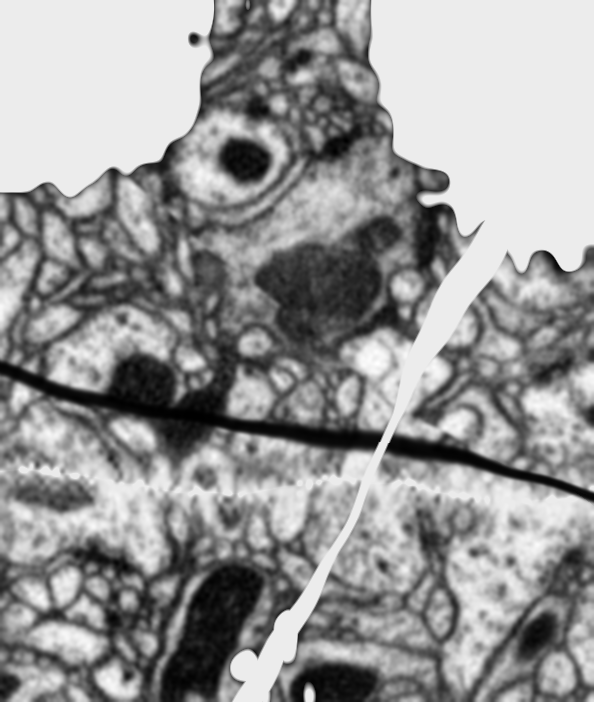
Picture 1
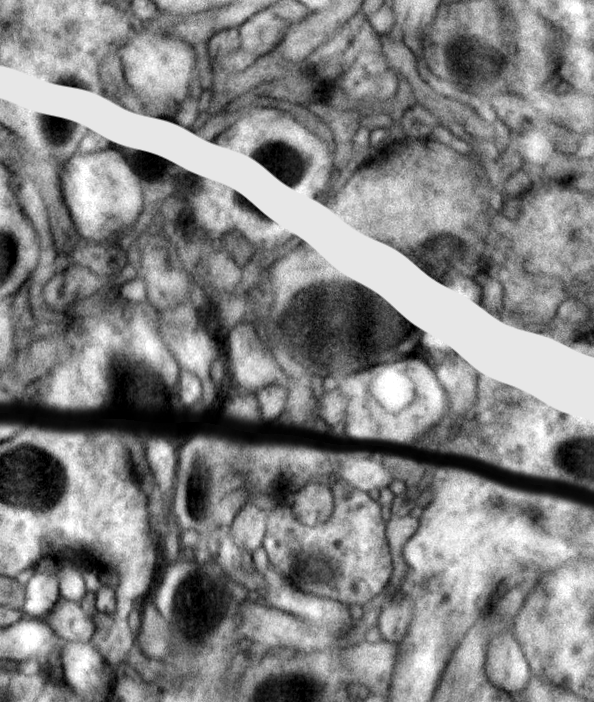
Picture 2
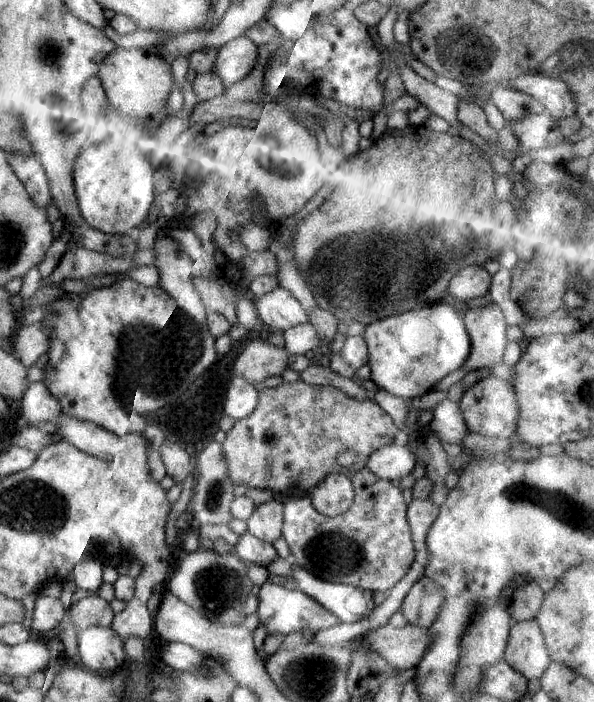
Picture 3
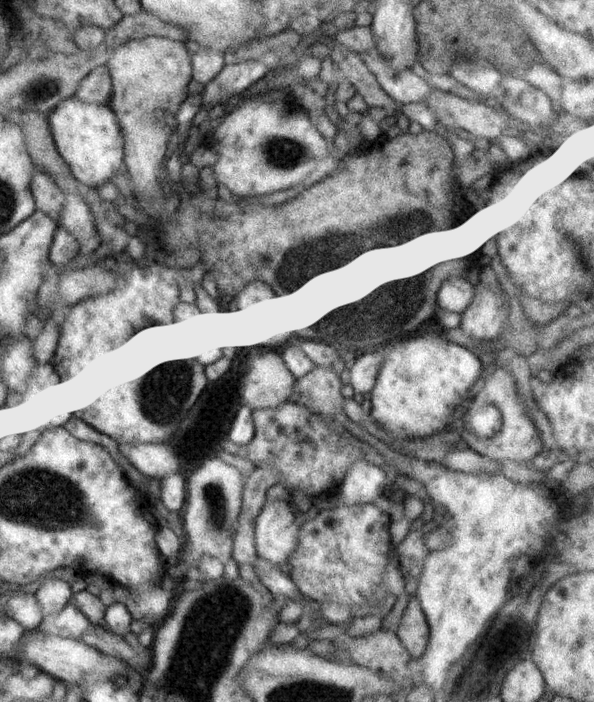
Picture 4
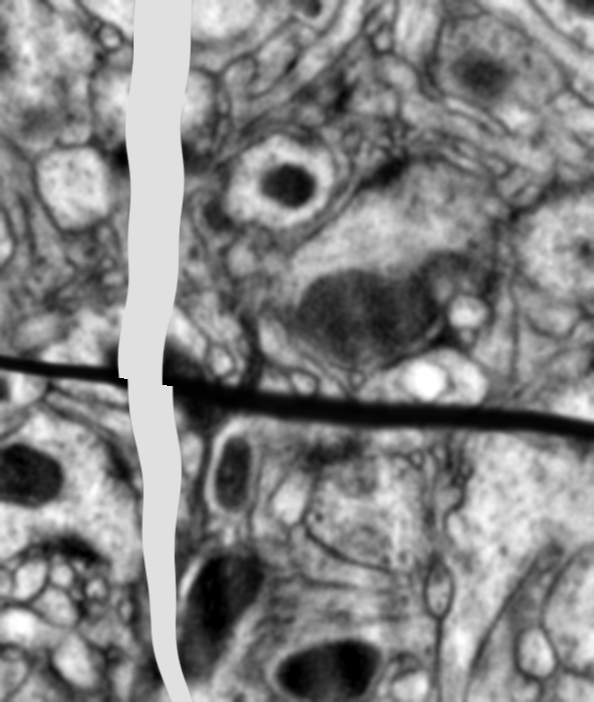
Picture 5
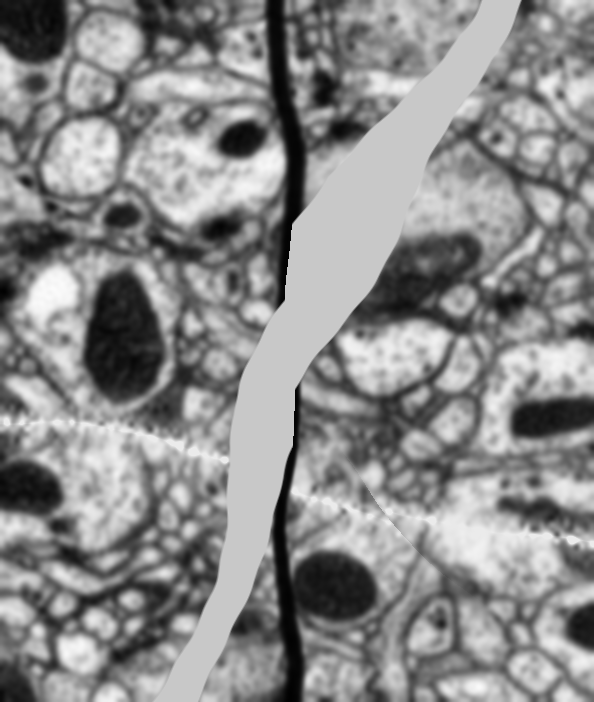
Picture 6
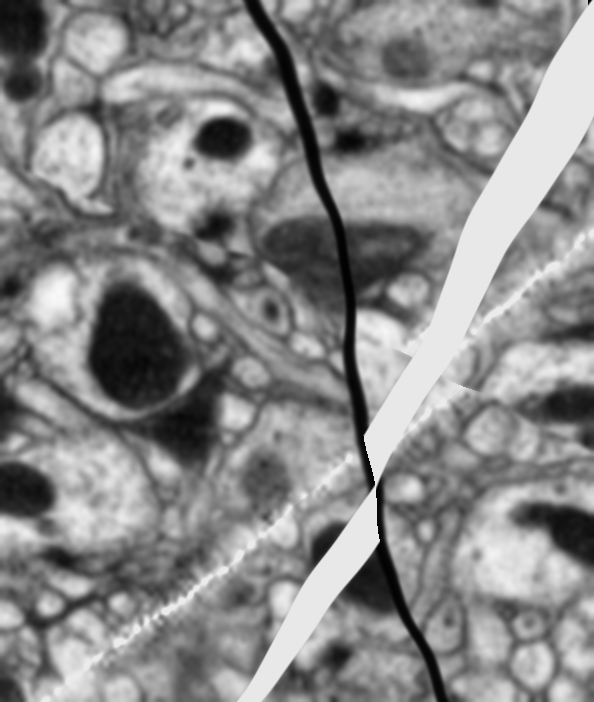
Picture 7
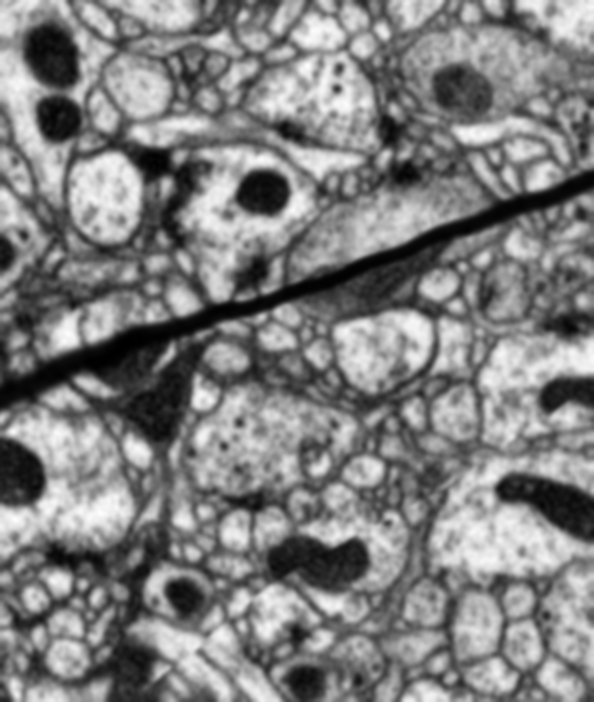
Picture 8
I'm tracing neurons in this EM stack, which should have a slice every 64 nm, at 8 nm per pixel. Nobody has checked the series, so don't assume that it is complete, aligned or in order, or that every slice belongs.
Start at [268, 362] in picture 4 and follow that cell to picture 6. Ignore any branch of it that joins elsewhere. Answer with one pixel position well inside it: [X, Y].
[218, 363]

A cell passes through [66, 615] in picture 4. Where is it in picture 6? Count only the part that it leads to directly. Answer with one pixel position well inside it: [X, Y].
[97, 621]

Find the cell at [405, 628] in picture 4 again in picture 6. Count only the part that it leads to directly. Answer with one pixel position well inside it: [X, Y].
[432, 633]

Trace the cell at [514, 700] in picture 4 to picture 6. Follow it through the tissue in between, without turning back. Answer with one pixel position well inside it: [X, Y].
[537, 670]

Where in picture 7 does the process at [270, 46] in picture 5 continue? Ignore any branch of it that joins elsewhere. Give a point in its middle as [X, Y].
[181, 38]

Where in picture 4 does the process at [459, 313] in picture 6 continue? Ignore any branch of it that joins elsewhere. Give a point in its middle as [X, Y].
[456, 292]

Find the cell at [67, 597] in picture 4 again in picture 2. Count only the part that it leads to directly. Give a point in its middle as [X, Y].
[42, 593]

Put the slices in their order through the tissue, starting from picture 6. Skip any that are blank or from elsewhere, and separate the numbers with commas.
6, 7, 8, 3, 2, 5, 1, 4

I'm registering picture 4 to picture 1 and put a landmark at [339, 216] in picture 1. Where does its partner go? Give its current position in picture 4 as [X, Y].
[374, 207]

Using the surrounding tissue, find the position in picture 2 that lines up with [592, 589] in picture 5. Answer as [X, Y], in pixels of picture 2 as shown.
[563, 602]

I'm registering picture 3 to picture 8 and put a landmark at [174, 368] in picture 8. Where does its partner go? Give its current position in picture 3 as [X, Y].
[210, 375]

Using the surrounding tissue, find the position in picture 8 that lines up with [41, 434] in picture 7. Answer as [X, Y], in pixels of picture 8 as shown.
[27, 410]

